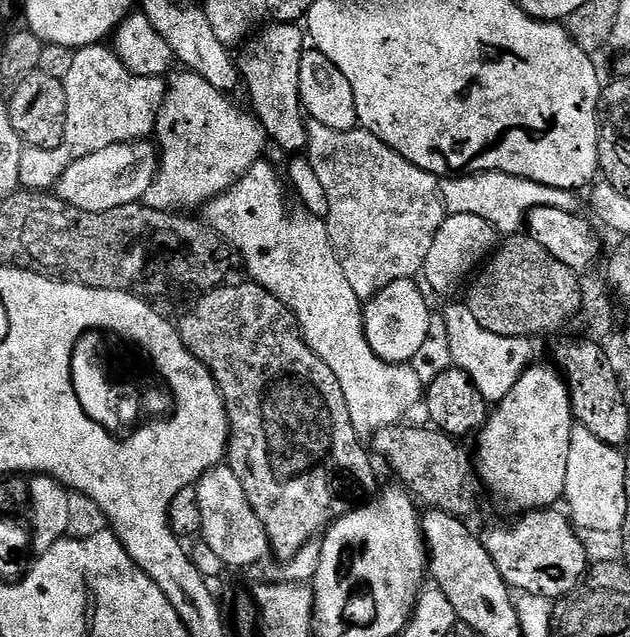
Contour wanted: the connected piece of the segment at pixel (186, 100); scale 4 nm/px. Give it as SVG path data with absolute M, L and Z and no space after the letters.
M188 69L180 73L182 75L174 74L168 80L165 102L162 103L161 112L157 115L155 143L159 148L160 163L143 200L149 207L174 213L189 209L185 207L200 208L210 199L222 195L231 185L238 183L264 156L261 154L265 151L265 143L267 147L267 136L256 115L241 115L239 108L229 104L230 96L215 89L215 85L207 85L203 77L194 75Z

